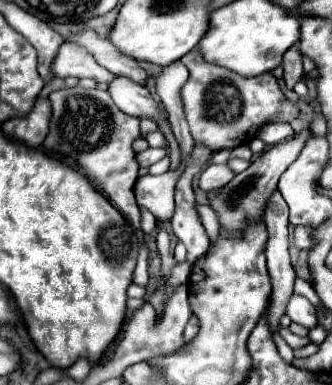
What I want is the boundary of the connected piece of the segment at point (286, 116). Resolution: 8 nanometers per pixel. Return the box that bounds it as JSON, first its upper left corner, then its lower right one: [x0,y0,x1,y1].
[182,49,298,151]

